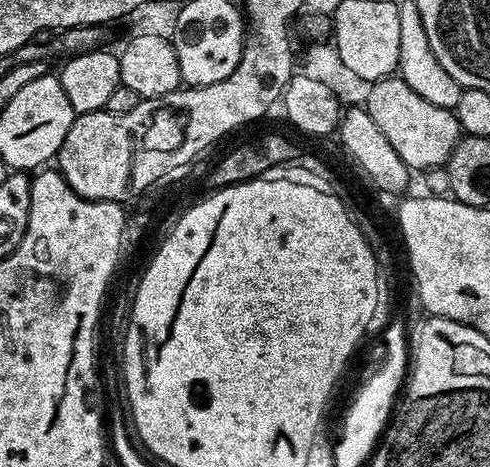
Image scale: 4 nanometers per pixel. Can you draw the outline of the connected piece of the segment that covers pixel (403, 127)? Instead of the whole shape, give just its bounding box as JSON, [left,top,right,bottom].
[367,78,462,169]

